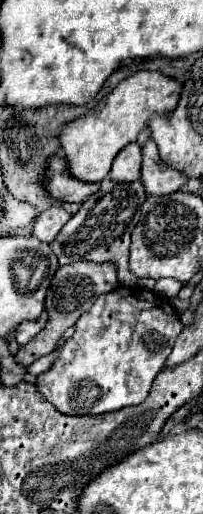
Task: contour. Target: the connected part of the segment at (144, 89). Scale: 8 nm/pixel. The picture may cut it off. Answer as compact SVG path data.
M141 70L135 75L123 79L103 101L97 103L95 109L83 115L83 119L75 119L69 127L61 133L63 151L69 163L69 171L89 183L103 181L111 171L111 163L117 153L137 141L139 133L145 129L147 121L153 115L169 115L179 103L181 97L181 83L159 73L159 71Z

